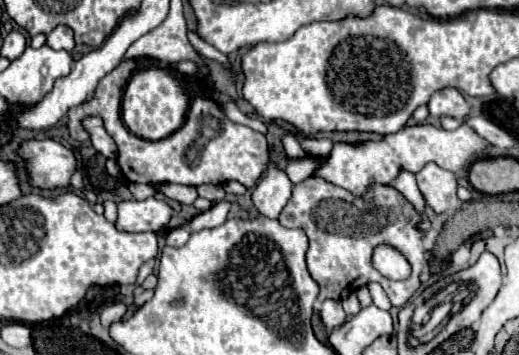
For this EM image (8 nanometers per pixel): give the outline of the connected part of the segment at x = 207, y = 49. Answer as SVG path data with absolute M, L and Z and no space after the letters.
M188 33L188 37L190 37L190 43L196 47L196 51L202 55L202 57L206 57L206 59L212 59L212 61L218 61L226 71L230 71L232 75L234 75L234 71L232 71L232 63L230 63L230 59L224 55L224 53L220 53L216 47L212 47L212 45L208 45L206 41L202 41L196 33Z

